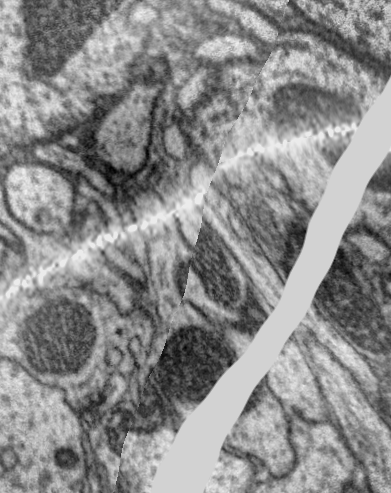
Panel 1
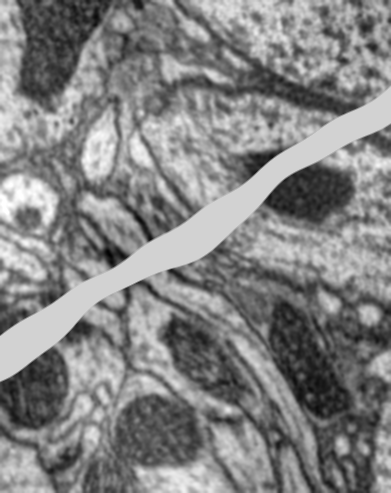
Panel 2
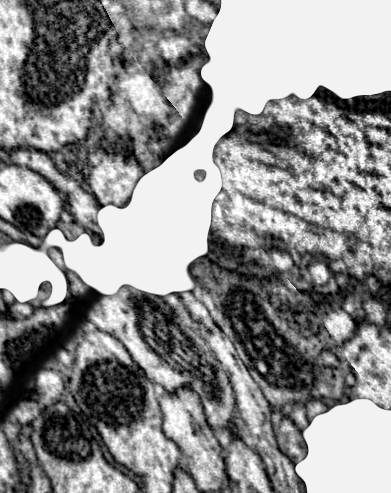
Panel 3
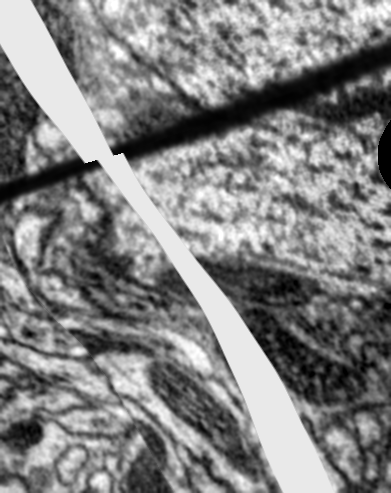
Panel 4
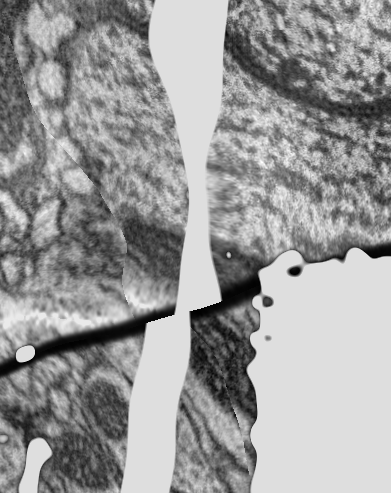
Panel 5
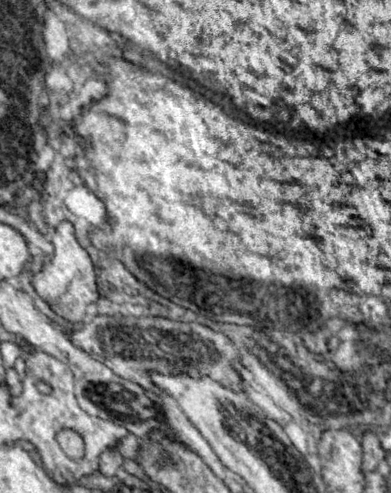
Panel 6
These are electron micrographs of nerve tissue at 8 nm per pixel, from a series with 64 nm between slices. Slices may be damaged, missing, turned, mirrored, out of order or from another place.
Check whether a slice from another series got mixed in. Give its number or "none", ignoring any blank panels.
none

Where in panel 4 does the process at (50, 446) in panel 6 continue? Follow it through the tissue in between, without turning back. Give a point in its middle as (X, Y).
(13, 440)

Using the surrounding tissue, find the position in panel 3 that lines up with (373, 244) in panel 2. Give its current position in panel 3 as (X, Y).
(328, 204)

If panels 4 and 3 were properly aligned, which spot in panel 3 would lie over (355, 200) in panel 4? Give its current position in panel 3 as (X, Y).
(351, 175)

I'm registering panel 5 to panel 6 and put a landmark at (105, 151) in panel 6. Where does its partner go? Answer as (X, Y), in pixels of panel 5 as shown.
(69, 89)

